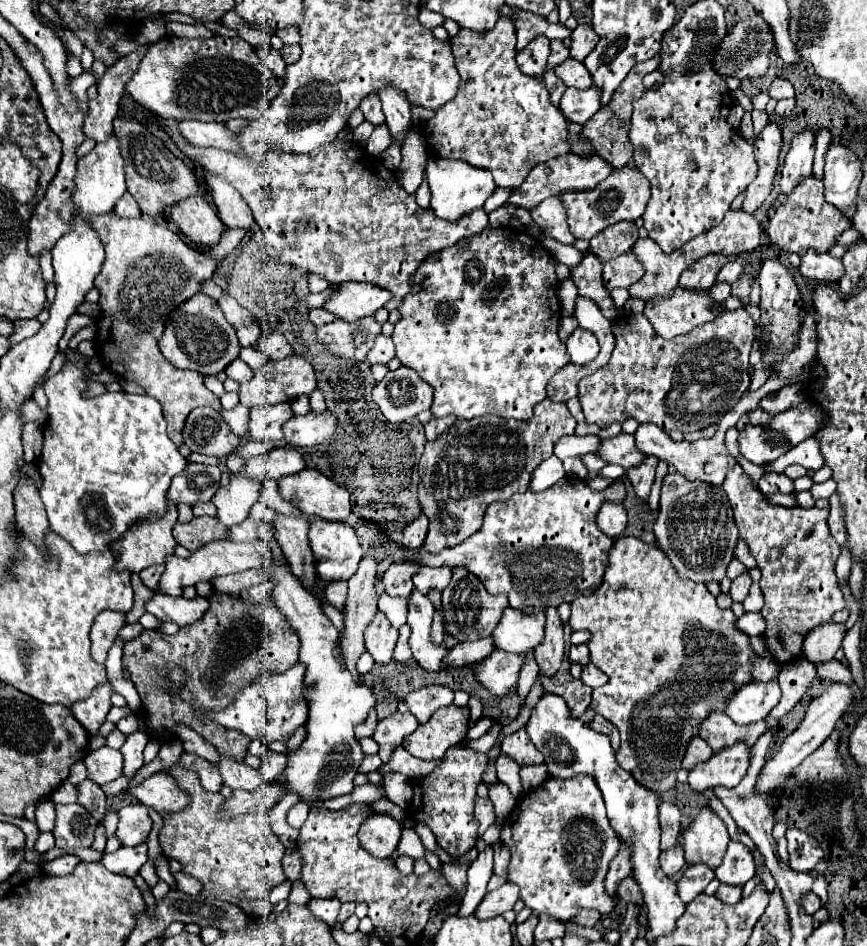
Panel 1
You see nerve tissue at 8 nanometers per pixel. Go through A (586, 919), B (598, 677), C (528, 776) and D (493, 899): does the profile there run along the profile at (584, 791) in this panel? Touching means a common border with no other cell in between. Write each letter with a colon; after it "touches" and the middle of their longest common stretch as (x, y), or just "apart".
A: touches (587, 909)
B: apart
C: touches (538, 786)
D: touches (517, 886)

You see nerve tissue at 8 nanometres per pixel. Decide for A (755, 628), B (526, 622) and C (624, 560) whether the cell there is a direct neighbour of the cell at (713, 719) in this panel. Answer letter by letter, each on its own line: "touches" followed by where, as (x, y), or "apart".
A: apart
B: apart
C: touches (705, 717)

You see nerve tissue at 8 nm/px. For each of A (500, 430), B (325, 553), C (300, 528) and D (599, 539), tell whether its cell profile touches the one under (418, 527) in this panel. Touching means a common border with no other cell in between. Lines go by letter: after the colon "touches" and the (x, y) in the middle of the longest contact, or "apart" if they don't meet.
A: touches (427, 529)
B: apart
C: apart
D: touches (408, 547)

